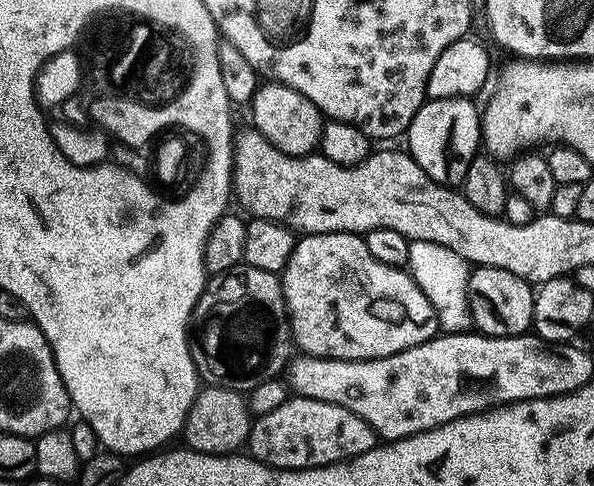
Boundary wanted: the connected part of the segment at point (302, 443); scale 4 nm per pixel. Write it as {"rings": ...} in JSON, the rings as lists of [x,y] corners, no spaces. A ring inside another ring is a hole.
{"rings":[[[288,397],[281,408],[273,408],[273,412],[260,414],[254,419],[249,439],[250,457],[257,462],[264,462],[275,470],[308,470],[314,466],[328,466],[334,462],[347,462],[351,458],[369,452],[377,445],[375,429],[368,422],[361,420],[349,408],[341,408],[337,404],[329,404],[312,398]]]}

